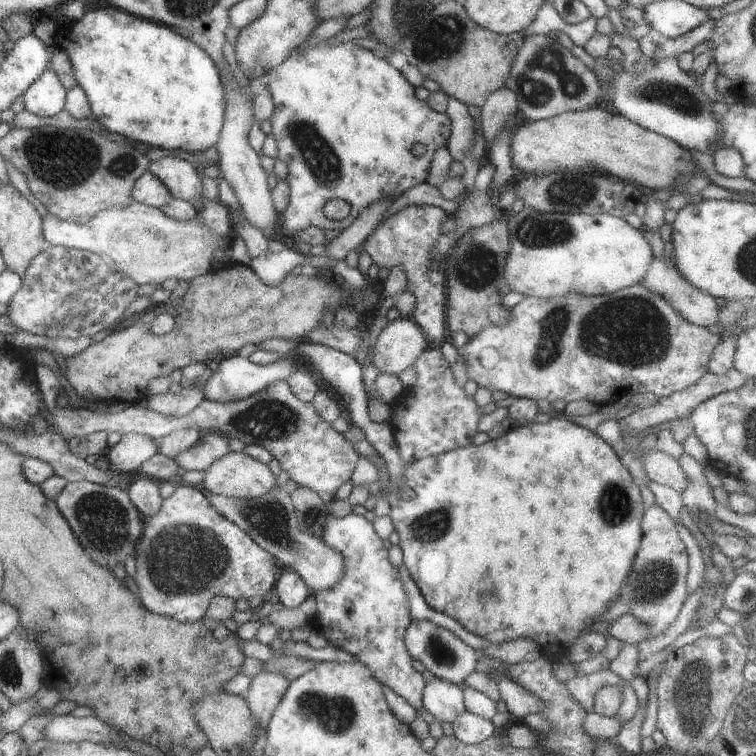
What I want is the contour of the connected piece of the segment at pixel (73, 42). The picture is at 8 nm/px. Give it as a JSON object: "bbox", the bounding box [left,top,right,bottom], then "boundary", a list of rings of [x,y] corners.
{"bbox":[52,5,224,152],"boundary":[[[108,5],[87,10],[79,20],[61,25],[52,39],[55,47],[65,51],[76,85],[86,94],[91,116],[105,131],[150,147],[188,152],[216,143],[224,109],[220,76],[209,55],[181,33]]]}

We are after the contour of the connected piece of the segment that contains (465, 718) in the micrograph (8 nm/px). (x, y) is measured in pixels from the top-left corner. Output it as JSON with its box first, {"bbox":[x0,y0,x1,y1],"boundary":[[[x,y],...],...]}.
{"bbox":[451,710,495,744],"boundary":[[[464,710],[451,723],[453,736],[463,744],[477,744],[495,732],[491,721]]]}

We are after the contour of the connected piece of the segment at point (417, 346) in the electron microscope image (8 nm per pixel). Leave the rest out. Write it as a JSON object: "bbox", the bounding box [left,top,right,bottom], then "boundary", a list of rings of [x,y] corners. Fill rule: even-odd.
{"bbox":[370,317,426,377],"boundary":[[[408,317],[388,321],[371,348],[370,363],[379,373],[397,377],[426,349],[421,329]]]}

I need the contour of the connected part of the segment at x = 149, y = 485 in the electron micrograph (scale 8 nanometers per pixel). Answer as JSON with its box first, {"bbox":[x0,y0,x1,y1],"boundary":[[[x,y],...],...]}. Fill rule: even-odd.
{"bbox":[126,471,159,516],"boundary":[[[137,471],[133,473],[131,484],[126,490],[131,504],[140,512],[141,516],[151,516],[159,510],[159,483]]]}

